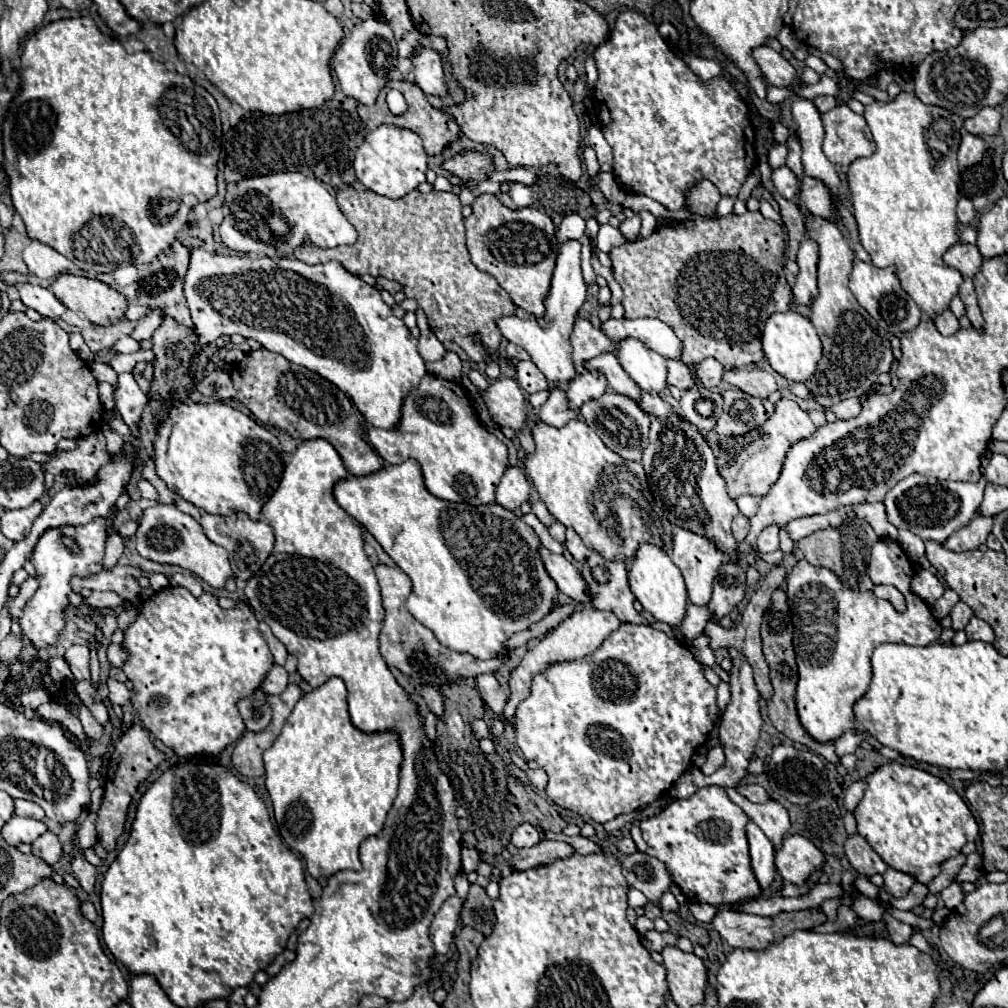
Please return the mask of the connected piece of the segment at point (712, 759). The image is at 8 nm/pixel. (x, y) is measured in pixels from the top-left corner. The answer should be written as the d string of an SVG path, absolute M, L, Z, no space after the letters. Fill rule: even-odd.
M716 746L708 752L708 760L704 762L704 766L700 766L700 770L708 776L708 774L714 774L718 768L722 768L726 762L726 756L724 756L724 750L722 746Z

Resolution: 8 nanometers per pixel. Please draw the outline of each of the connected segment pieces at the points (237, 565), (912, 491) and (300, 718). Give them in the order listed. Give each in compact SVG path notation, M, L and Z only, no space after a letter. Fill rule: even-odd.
M202 512L200 526L204 528L204 534L218 546L222 546L228 552L230 566L236 578L248 580L254 576L256 570L264 564L268 554L272 552L274 546L274 532L264 520L252 520L246 512L234 512L230 516L212 516L208 512Z
M910 474L904 480L900 480L884 498L886 514L896 528L910 530L922 540L944 542L978 514L984 486L986 486L984 478L976 484L970 484L970 482L952 482L922 474Z
M330 678L326 680L322 686L318 686L316 690L312 690L310 694L304 694L298 704L294 706L290 718L286 720L280 736L276 738L276 742L272 744L272 748L268 748L264 752L264 766L266 766L266 790L270 792L272 798L272 806L274 806L274 816L276 816L276 824L280 830L280 836L284 838L284 842L302 854L302 858L306 860L306 868L308 872L318 880L318 878L328 878L338 870L360 870L360 860L358 860L358 846L362 840L366 840L368 836L378 834L384 828L386 822L386 814L392 808L392 802L396 798L396 790L398 790L398 778L400 778L400 764L404 760L402 756L402 744L400 744L400 736L396 730L382 730L382 732L362 732L358 730L348 714L348 702L346 702L346 688L344 682L340 678Z

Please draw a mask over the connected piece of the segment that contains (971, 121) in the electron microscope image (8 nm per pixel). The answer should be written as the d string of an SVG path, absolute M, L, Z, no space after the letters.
M982 108L974 118L968 118L964 122L964 128L970 134L984 136L984 134L996 134L1000 124L1000 112L996 108Z

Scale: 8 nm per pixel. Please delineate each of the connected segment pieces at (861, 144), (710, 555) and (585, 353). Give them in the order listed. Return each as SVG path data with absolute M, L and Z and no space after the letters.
M846 104L832 108L822 114L824 122L824 144L822 150L826 158L842 168L848 168L856 158L872 154L872 136L868 134L868 124Z
M676 528L674 530L674 550L672 560L680 568L688 600L696 606L706 606L712 598L712 580L716 576L718 566L722 564L722 554L708 542L708 538L700 538L698 534Z
M578 318L574 324L574 330L570 334L570 346L572 346L572 362L576 372L584 372L584 362L600 356L602 352L616 350L618 344L608 342L596 326L584 318Z

